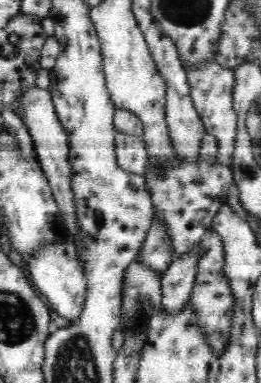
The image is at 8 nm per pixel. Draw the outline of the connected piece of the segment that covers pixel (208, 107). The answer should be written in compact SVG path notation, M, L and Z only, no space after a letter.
M203 61L199 65L184 65L190 85L190 96L192 97L197 114L205 126L207 134L217 138L219 142L219 153L215 164L230 166L234 153L234 139L237 131L237 114L233 109L233 87L236 86L235 72L223 68L216 62Z

